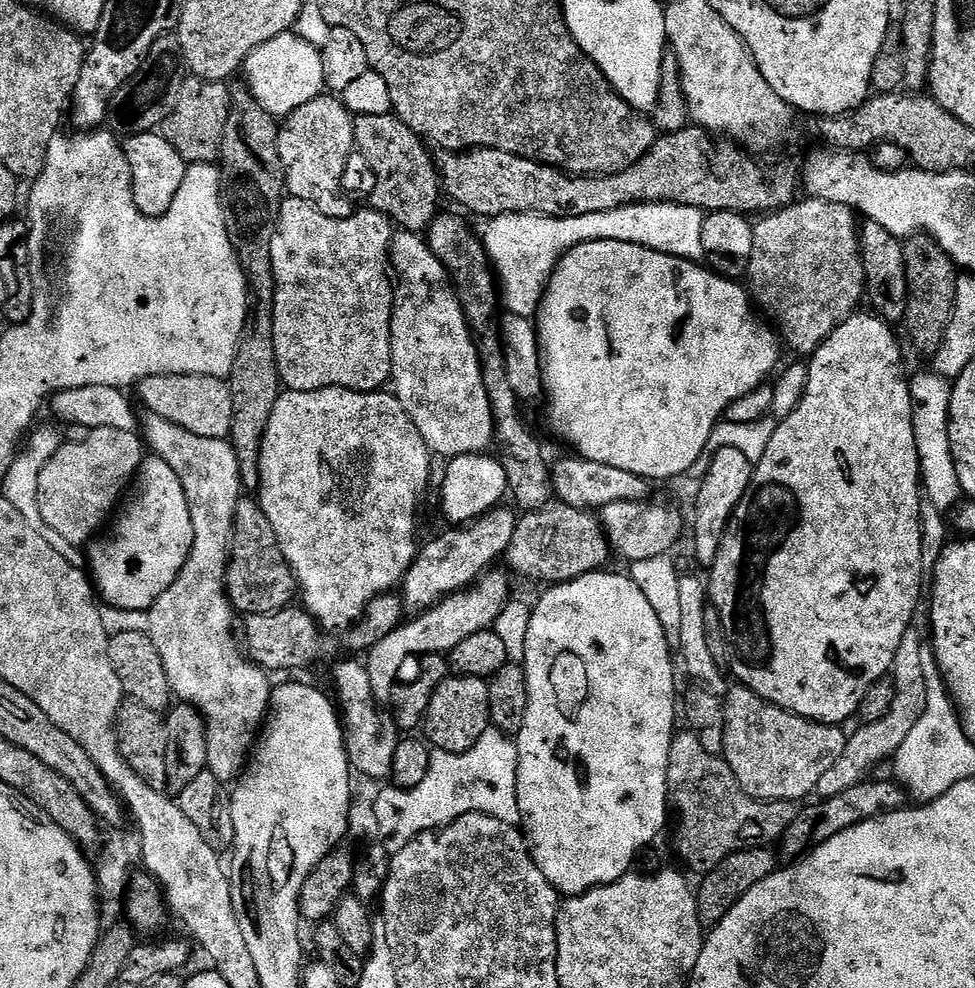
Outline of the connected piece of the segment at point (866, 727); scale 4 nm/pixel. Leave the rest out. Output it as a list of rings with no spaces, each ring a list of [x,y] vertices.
[[[913,626],[906,630],[902,638],[902,646],[898,646],[898,654],[892,663],[890,678],[896,684],[896,697],[894,706],[890,706],[890,714],[882,718],[882,722],[873,724],[861,723],[856,733],[851,733],[846,742],[846,750],[842,750],[842,758],[822,774],[821,780],[816,787],[815,795],[820,798],[837,796],[842,790],[850,790],[854,786],[864,783],[873,775],[872,772],[883,760],[891,761],[896,751],[906,742],[910,730],[918,718],[922,718],[922,710],[926,710],[926,677],[922,670],[922,650],[926,647],[926,636]]]

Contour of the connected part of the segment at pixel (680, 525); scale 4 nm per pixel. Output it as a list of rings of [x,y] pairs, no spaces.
[[[645,498],[610,502],[610,506],[599,513],[598,519],[604,525],[611,551],[615,555],[617,552],[625,562],[669,555],[673,551],[671,548],[679,542],[680,535],[686,532],[686,520],[684,524],[678,509],[668,504],[651,504],[650,501]]]

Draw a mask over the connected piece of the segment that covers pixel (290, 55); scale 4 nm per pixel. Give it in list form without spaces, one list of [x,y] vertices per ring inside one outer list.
[[[294,31],[283,32],[255,48],[243,62],[242,76],[248,79],[248,88],[261,104],[259,107],[273,118],[288,116],[325,91],[320,48],[296,36]]]

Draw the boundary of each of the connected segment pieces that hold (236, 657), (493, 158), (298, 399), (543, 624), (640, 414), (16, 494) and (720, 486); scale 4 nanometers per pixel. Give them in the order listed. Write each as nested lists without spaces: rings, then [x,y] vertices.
[[[145,415],[143,439],[151,455],[162,458],[182,482],[186,490],[186,502],[190,506],[190,518],[194,522],[194,546],[186,558],[186,566],[174,578],[174,582],[148,609],[151,636],[158,654],[162,654],[162,666],[166,666],[166,678],[173,693],[183,703],[193,704],[200,712],[206,726],[206,750],[208,751],[207,771],[222,782],[232,782],[239,777],[246,767],[246,761],[266,723],[268,703],[274,687],[269,673],[261,668],[255,660],[242,651],[241,645],[232,637],[232,616],[234,609],[228,599],[226,581],[230,563],[232,534],[235,532],[234,518],[236,507],[242,498],[242,485],[239,474],[238,458],[228,440],[198,438],[166,418]]]
[[[689,126],[661,135],[654,147],[634,166],[609,176],[585,176],[554,168],[551,164],[541,164],[530,156],[515,156],[506,150],[474,148],[463,152],[441,151],[438,156],[438,171],[443,191],[452,200],[457,200],[465,213],[491,218],[515,212],[529,212],[535,216],[554,218],[578,218],[582,214],[606,214],[606,210],[618,210],[631,204],[681,204],[709,212],[739,212],[741,214],[768,214],[773,210],[787,208],[797,199],[798,184],[784,168],[772,172],[772,181],[759,164],[757,157],[749,149],[731,138],[713,134],[706,128]]]
[[[323,388],[313,392],[281,391],[274,404],[269,425],[266,426],[264,440],[261,442],[258,503],[276,534],[276,541],[284,555],[284,560],[296,576],[299,599],[301,601],[304,599],[302,601],[304,611],[309,612],[316,619],[317,625],[325,633],[336,632],[339,628],[351,629],[352,625],[364,615],[368,603],[375,596],[391,593],[395,589],[392,587],[395,584],[397,587],[403,581],[408,567],[416,561],[418,551],[416,511],[419,510],[420,499],[428,488],[432,460],[434,461],[433,453],[429,452],[422,434],[418,434],[418,426],[414,426],[406,410],[402,410],[402,402],[398,402],[398,398],[391,391],[355,392],[349,388]]]
[[[613,570],[591,572],[577,580],[569,580],[567,584],[549,587],[540,601],[535,601],[530,618],[530,630],[526,630],[526,650],[522,667],[526,674],[528,687],[528,705],[526,718],[520,731],[515,733],[518,750],[518,810],[522,821],[522,831],[528,841],[528,850],[542,874],[546,874],[546,882],[556,889],[561,897],[581,896],[591,888],[601,888],[607,884],[618,882],[633,871],[639,861],[641,852],[657,843],[656,835],[664,828],[670,813],[670,797],[668,794],[668,767],[670,766],[670,746],[672,738],[678,731],[678,692],[676,696],[676,668],[672,665],[674,650],[668,645],[668,639],[658,622],[658,614],[654,614],[654,606],[650,606],[646,594],[638,590],[631,575],[619,576]]]
[[[591,240],[590,242],[582,242],[578,246],[574,246],[571,250],[565,252],[562,259],[560,259],[559,264],[557,264],[556,271],[553,272],[552,278],[548,282],[548,287],[540,301],[540,311],[538,313],[540,366],[544,370],[544,388],[542,392],[546,397],[546,400],[548,396],[549,426],[552,427],[570,447],[572,447],[569,449],[582,460],[602,462],[602,466],[614,466],[614,470],[627,470],[629,474],[638,474],[643,480],[649,482],[655,482],[655,480],[672,480],[675,476],[683,477],[690,469],[692,469],[694,462],[698,462],[698,454],[702,454],[702,450],[706,446],[710,434],[716,429],[716,425],[721,423],[722,417],[725,415],[723,412],[726,411],[735,400],[740,400],[743,396],[750,395],[768,375],[771,377],[773,373],[777,371],[776,363],[780,360],[780,348],[782,349],[781,341],[778,339],[777,333],[773,331],[763,319],[760,319],[761,321],[756,320],[755,315],[757,316],[757,313],[754,311],[753,301],[750,299],[745,285],[737,282],[735,279],[720,275],[719,272],[713,270],[711,267],[705,266],[703,263],[694,260],[683,260],[677,256],[671,256],[670,254],[659,252],[658,250],[650,250],[646,246],[642,246],[641,244],[631,244],[630,242]]]
[[[33,427],[30,435],[17,451],[16,459],[10,466],[10,474],[6,474],[6,478],[2,481],[2,494],[10,502],[10,506],[14,506],[14,510],[18,510],[18,514],[22,514],[22,518],[26,518],[28,525],[45,542],[50,542],[50,546],[54,546],[54,550],[58,550],[58,554],[62,554],[62,558],[66,558],[66,562],[70,562],[70,566],[83,569],[86,564],[85,553],[77,545],[66,542],[66,538],[59,536],[51,526],[46,526],[46,522],[42,518],[42,510],[38,510],[38,478],[42,478],[42,470],[46,470],[46,462],[50,462],[50,458],[54,458],[54,454],[58,454],[61,443],[62,432],[59,427],[57,429]]]
[[[723,447],[715,454],[710,467],[703,478],[698,482],[698,492],[694,502],[694,522],[690,524],[690,534],[694,536],[694,552],[697,562],[710,568],[717,560],[718,550],[721,548],[722,538],[728,528],[738,502],[745,497],[753,480],[754,462],[746,458],[734,447]]]

